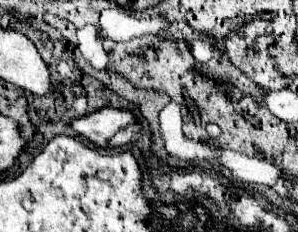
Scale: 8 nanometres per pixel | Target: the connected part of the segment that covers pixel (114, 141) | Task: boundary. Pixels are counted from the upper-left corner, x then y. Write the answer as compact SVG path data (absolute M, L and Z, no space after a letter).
M110 107L72 119L70 127L98 149L122 147L132 139L134 133L140 131L140 123L130 111Z

